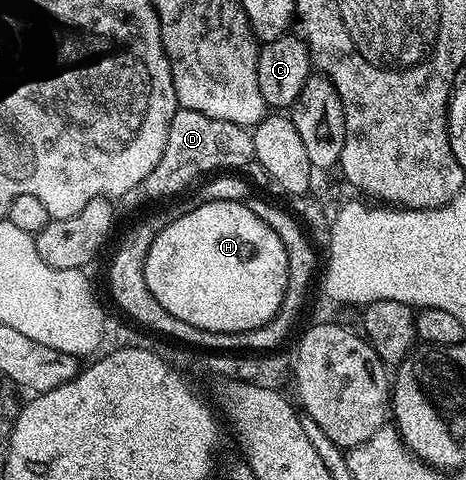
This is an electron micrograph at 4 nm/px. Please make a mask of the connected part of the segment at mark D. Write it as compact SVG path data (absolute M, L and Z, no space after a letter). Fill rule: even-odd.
M177 108L170 123L162 159L158 159L154 171L146 175L142 193L148 197L172 199L183 194L187 190L184 188L195 177L203 178L205 175L216 175L221 171L244 171L240 169L253 168L255 159L252 134L245 126L226 123L222 119L210 119L210 115L202 115L198 111Z

